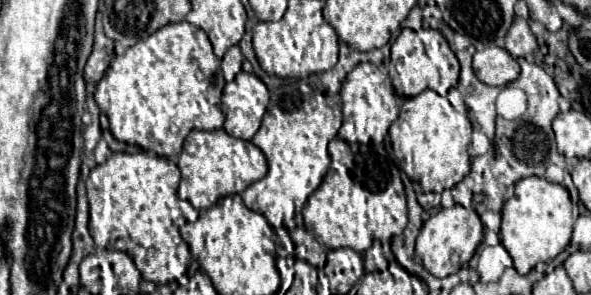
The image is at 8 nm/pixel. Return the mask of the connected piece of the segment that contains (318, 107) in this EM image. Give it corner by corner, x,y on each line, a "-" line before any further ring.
305,82
283,84
271,94
261,128
251,140
267,156
269,172
265,178
253,182
241,194
241,198
245,200
247,208
261,212
269,220
279,238
285,236
291,228
303,226
303,206
327,174
328,144
337,136
342,121
339,106
331,104
325,94
313,90

